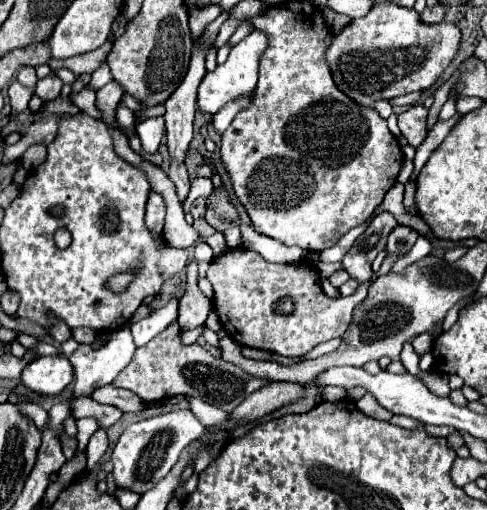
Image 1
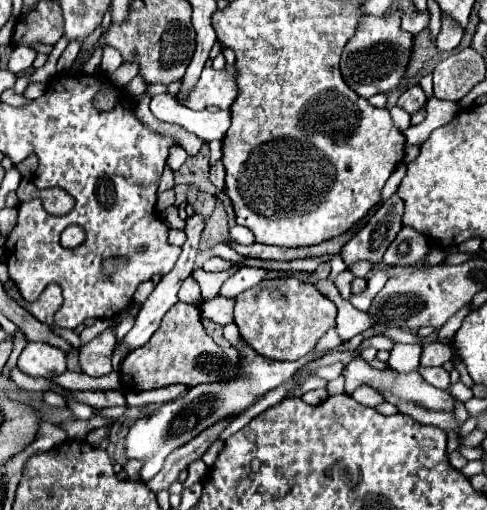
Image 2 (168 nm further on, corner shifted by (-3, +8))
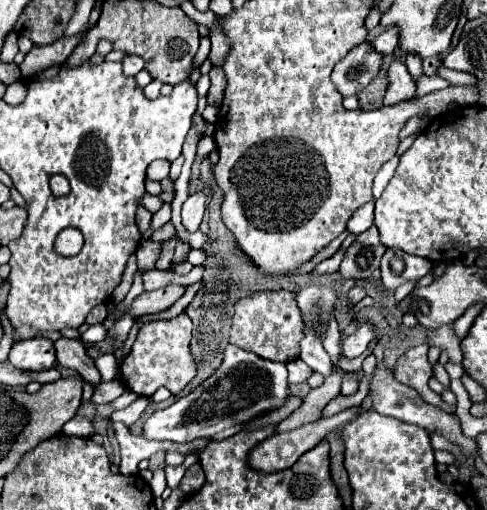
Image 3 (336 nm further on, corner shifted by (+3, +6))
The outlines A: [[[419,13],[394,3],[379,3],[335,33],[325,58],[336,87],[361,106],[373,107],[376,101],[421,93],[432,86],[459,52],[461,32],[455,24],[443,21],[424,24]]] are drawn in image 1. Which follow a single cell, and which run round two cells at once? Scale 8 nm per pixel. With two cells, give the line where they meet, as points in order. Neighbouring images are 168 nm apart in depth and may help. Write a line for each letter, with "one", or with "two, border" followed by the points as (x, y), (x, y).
A: one

